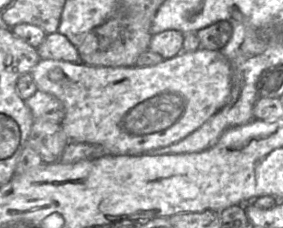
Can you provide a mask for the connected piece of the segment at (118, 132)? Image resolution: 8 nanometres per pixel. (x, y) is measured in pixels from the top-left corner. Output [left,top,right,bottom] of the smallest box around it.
[31,48,232,155]

